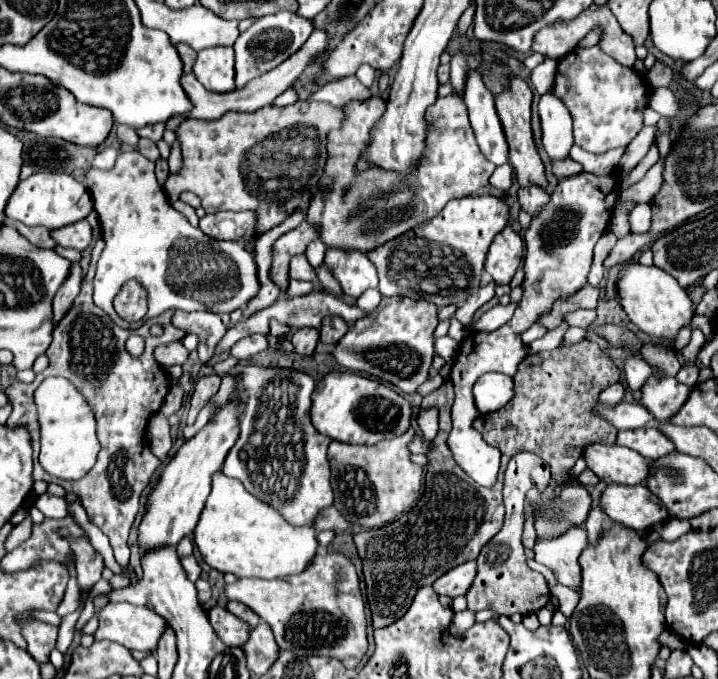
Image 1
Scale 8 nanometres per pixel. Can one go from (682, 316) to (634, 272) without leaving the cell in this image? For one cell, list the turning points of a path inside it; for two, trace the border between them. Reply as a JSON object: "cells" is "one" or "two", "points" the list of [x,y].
{"cells":"one","points":[[656,299]]}

